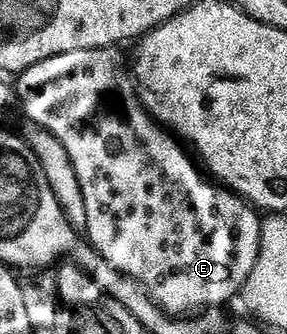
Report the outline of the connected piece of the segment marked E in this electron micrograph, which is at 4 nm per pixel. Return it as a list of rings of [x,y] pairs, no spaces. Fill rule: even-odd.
[[[104,49],[61,53],[57,57],[49,57],[49,61],[41,61],[33,65],[28,71],[18,76],[18,102],[20,104],[23,102],[24,111],[36,123],[34,125],[36,128],[48,131],[50,135],[57,137],[57,141],[61,141],[61,145],[65,145],[65,153],[69,153],[69,161],[73,161],[77,169],[77,177],[83,186],[85,201],[88,208],[91,208],[87,213],[86,238],[99,255],[105,257],[109,265],[113,265],[113,269],[117,269],[122,275],[127,275],[133,281],[140,283],[150,293],[152,301],[172,317],[191,317],[196,313],[226,308],[225,305],[230,299],[240,298],[243,287],[249,281],[249,273],[253,273],[253,265],[257,265],[259,246],[263,236],[260,212],[243,196],[236,195],[226,186],[208,178],[201,170],[200,164],[193,158],[192,152],[164,124],[151,118],[150,111],[143,106],[137,94],[136,84],[128,68],[127,71],[123,68],[123,59],[117,52],[118,50],[115,49]],[[95,206],[103,207],[103,211],[95,211]]]

